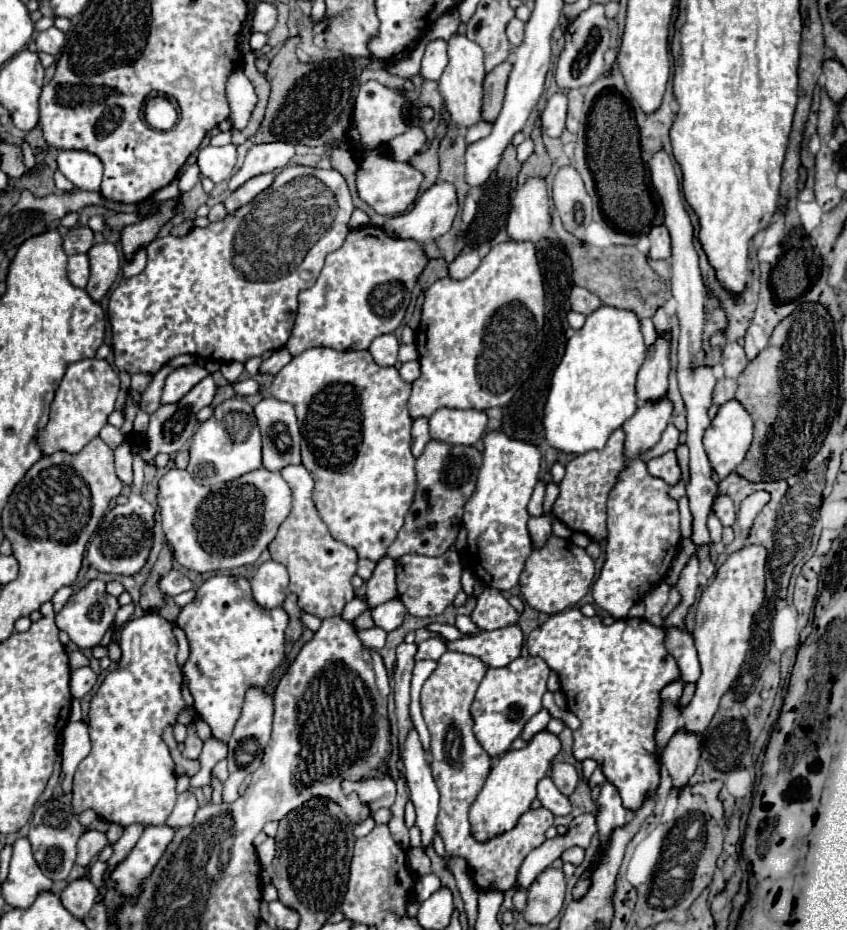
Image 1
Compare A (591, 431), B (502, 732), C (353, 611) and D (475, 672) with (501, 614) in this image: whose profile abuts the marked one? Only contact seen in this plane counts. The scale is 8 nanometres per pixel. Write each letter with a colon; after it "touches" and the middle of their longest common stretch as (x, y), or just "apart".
A: apart
B: apart
C: apart
D: apart

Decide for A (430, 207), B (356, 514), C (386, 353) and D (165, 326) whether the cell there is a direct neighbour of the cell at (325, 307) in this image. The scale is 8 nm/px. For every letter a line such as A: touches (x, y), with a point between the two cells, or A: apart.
A: touches (401, 237)
B: touches (331, 348)
C: touches (378, 336)
D: touches (313, 284)

